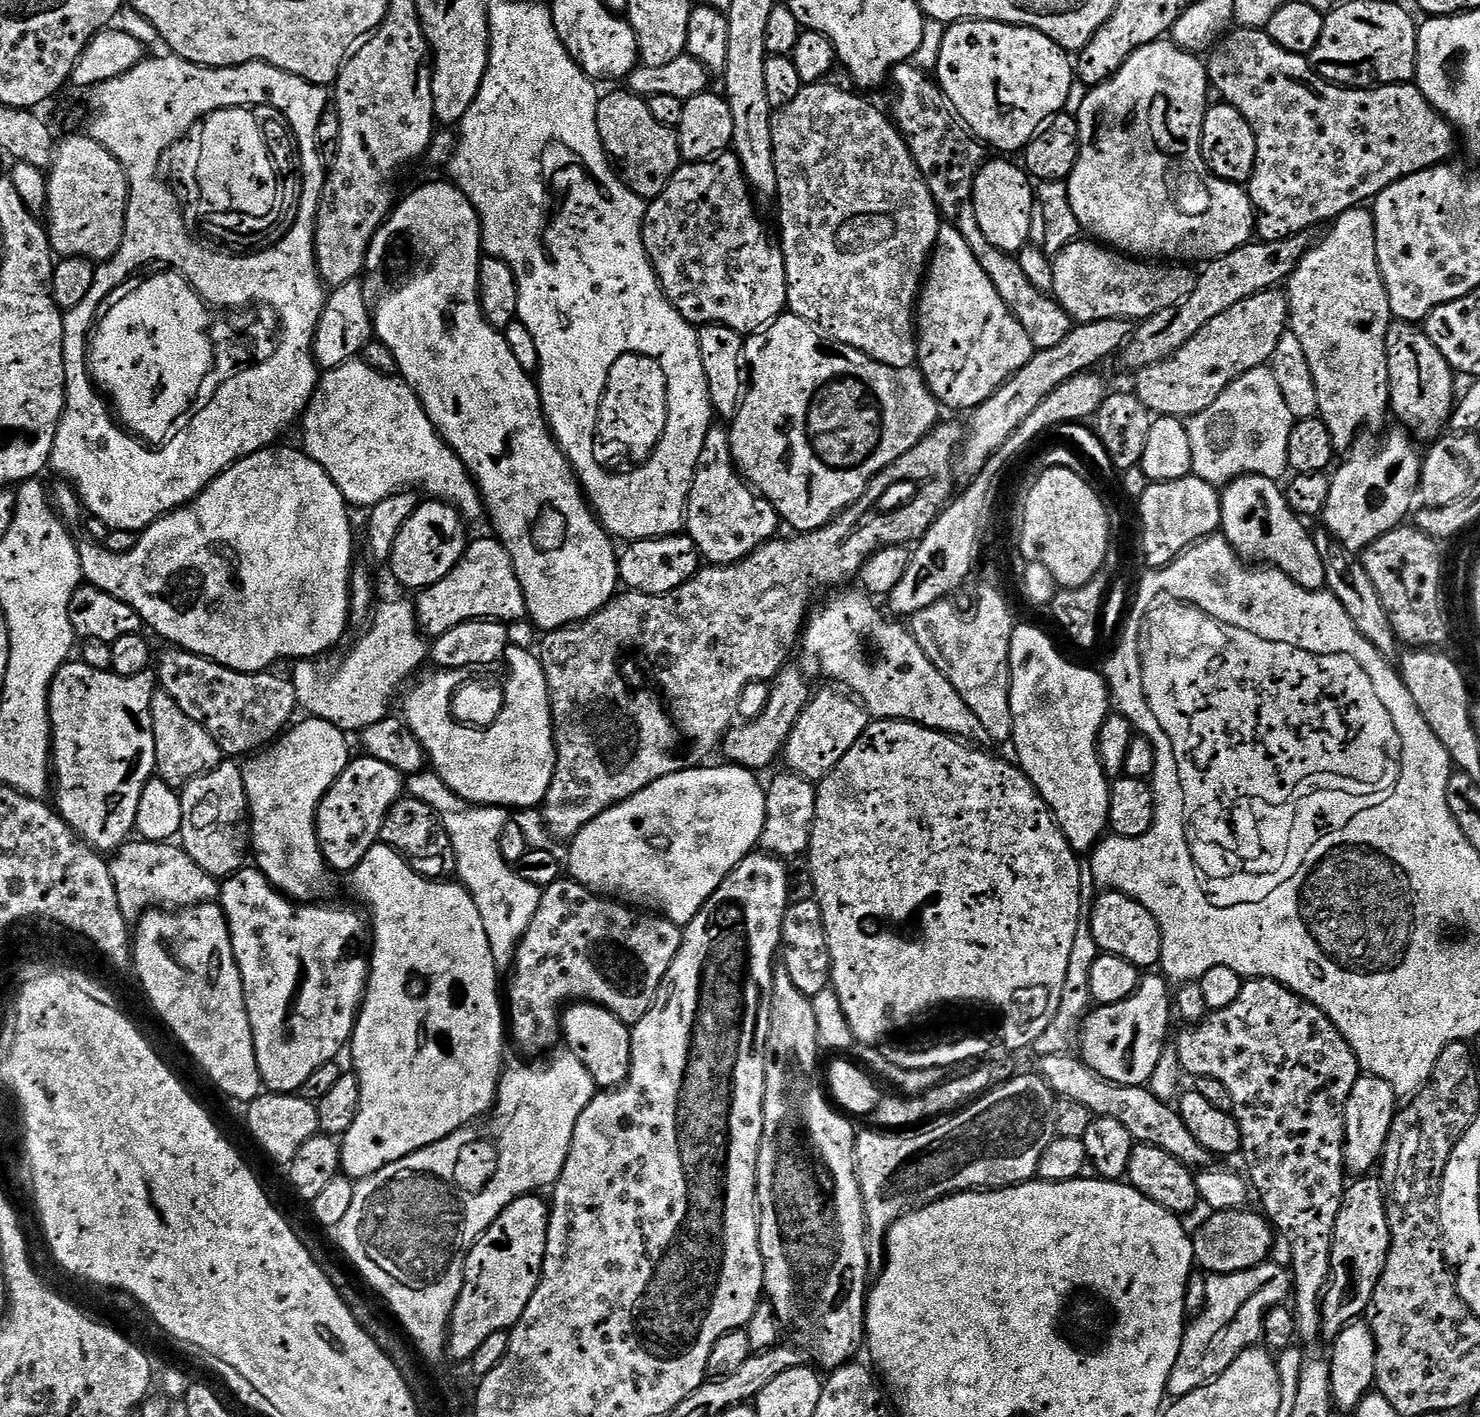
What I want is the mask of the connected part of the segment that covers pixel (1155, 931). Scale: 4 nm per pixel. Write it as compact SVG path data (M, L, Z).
M1111 890L1101 891L1099 895L1090 916L1094 942L1099 951L1130 963L1137 970L1155 969L1160 962L1160 928L1156 920L1131 896Z

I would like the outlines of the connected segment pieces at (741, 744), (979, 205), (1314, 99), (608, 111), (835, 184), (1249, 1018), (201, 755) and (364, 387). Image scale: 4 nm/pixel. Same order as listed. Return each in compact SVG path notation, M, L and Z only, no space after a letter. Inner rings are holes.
M785 666L777 673L775 680L771 681L768 690L768 705L758 714L756 720L737 723L729 727L722 739L722 750L729 756L733 765L747 770L756 768L768 768L776 758L783 753L784 744L790 738L795 723L807 706L810 699L808 684L804 676L793 666Z
M996 158L981 163L976 179L972 182L972 206L982 234L986 234L986 242L999 252L1019 253L1029 243L1028 235L1034 224L1034 188L1030 177L1019 163L1011 164L1011 159Z
M1241 27L1229 31L1211 49L1210 55L1206 60L1206 67L1208 70L1209 85L1215 91L1216 88L1220 91L1219 99L1223 103L1234 106L1239 110L1242 118L1246 118L1250 130L1254 130L1254 138L1256 139L1256 165L1252 171L1251 178L1247 182L1246 191L1248 191L1249 198L1252 199L1253 206L1256 207L1256 232L1260 235L1257 237L1261 241L1281 240L1287 236L1295 236L1297 232L1315 229L1315 224L1320 224L1323 220L1328 220L1327 222L1335 221L1336 217L1342 215L1344 212L1350 211L1351 208L1371 201L1382 190L1386 190L1386 186L1398 182L1403 176L1421 172L1423 168L1431 168L1441 162L1447 161L1449 159L1447 156L1452 152L1452 135L1454 136L1452 125L1428 103L1427 98L1423 96L1415 83L1381 84L1370 88L1333 84L1320 79L1312 71L1311 63L1305 57L1282 50L1280 46L1269 38L1267 31Z
M621 90L601 95L596 107L598 134L614 171L627 188L632 192L638 190L638 197L644 193L644 180L648 180L648 164L656 164L656 156L660 156L660 134L667 130L650 114L647 99L634 93Z
M832 82L803 85L798 98L794 98L794 102L779 109L772 121L772 154L776 171L776 196L778 201L780 200L780 236L784 239L782 251L784 269L788 275L787 311L815 326L825 337L833 336L838 343L853 348L853 350L848 349L853 353L864 352L856 354L863 354L867 359L876 360L888 368L908 370L917 363L916 341L918 336L914 331L914 313L918 308L918 297L926 275L926 265L929 263L933 248L936 247L936 239L942 227L942 217L936 203L932 200L930 190L924 185L924 179L916 169L916 163L912 161L910 150L904 145L904 138L900 135L900 129L896 127L895 123L885 113L884 117L874 105L867 104L862 97L855 96L852 92L843 92L842 89L835 88L834 85L828 83ZM864 214L891 216L896 221L896 232L890 238L886 238L886 242L875 244L873 248L863 248L860 252L850 252L841 248L836 239L836 231L850 218Z
M1259 978L1249 979L1243 985L1238 998L1234 998L1234 1002L1230 1002L1230 1006L1226 1006L1217 1012L1209 1011L1199 1024L1189 1027L1187 1029L1189 1032L1182 1033L1180 1044L1177 1043L1175 1045L1175 1050L1180 1059L1180 1067L1187 1075L1189 1072L1192 1078L1217 1080L1230 1094L1232 1099L1230 1115L1235 1120L1236 1125L1240 1127L1242 1156L1245 1156L1253 1164L1250 1184L1254 1189L1255 1195L1256 1192L1260 1195L1261 1206L1259 1205L1259 1207L1262 1209L1263 1215L1270 1221L1271 1227L1278 1233L1279 1239L1280 1236L1284 1239L1284 1248L1288 1251L1287 1267L1292 1272L1300 1268L1300 1272L1312 1272L1312 1276L1316 1276L1316 1272L1325 1272L1324 1232L1332 1232L1336 1215L1340 1210L1341 1199L1346 1191L1346 1183L1344 1184L1344 1178L1346 1179L1344 1166L1344 1104L1350 1098L1354 1082L1357 1076L1361 1075L1362 1069L1360 1063L1356 1060L1355 1054L1352 1052L1351 1046L1344 1043L1339 1032L1335 1030L1328 1031L1329 1033L1324 1032L1325 1025L1323 1023L1321 1023L1322 1025L1311 1024L1311 1014L1313 1015L1311 1011L1308 1011L1309 1013L1300 1012L1295 1016L1288 1008L1276 1008L1275 1002L1272 1001L1272 996L1281 995L1281 992L1280 985L1275 981L1261 980Z
M163 690L152 695L152 729L154 730L154 750L156 751L155 775L165 780L171 788L180 790L185 784L191 782L207 772L213 772L222 762L222 753L218 742L210 738L194 718L186 718L182 714L178 702L170 698Z
M353 358L319 377L316 392L302 417L303 424L302 448L307 459L322 466L349 505L361 504L364 510L368 510L373 504L390 498L398 491L417 488L421 493L425 492L425 497L455 506L465 517L482 512L481 505L477 503L478 492L470 483L469 473L459 463L448 464L450 449L428 421L416 393L399 379L370 370L364 365L363 359Z

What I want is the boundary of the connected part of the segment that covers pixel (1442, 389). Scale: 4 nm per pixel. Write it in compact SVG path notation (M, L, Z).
M1403 322L1393 323L1389 327L1386 334L1386 358L1391 415L1396 415L1405 424L1403 427L1417 441L1435 441L1451 421L1454 401L1458 396L1458 388L1456 392L1455 386L1452 385L1454 373L1448 365L1448 360L1442 358L1438 346L1430 342L1423 327Z

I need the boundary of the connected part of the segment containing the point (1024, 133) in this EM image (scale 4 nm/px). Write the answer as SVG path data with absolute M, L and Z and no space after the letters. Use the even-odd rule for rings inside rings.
M961 20L945 31L934 79L943 90L951 111L959 119L960 116L964 119L963 127L977 141L985 140L990 147L1000 151L997 153L1012 154L1008 152L1019 153L1027 148L1032 137L1052 117L1064 112L1068 95L1074 86L1074 64L1069 53L1037 28L1000 24L996 20Z

